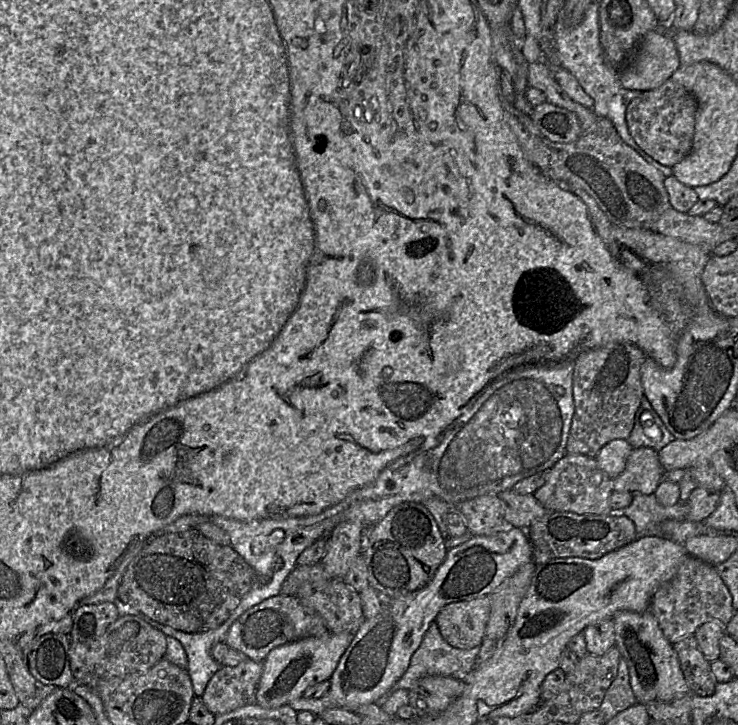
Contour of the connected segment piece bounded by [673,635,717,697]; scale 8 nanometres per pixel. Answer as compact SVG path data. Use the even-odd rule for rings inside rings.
M689 635L673 644L680 667L689 687L689 693L707 697L714 693L716 680L701 650L695 635Z

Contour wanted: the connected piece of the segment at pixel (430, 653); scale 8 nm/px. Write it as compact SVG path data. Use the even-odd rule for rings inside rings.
M435 621L431 622L425 632L421 644L411 657L409 666L405 673L391 686L391 688L382 695L376 702L378 707L386 702L389 696L399 689L410 690L414 687L419 679L427 675L442 675L453 677L461 681L465 681L474 668L476 667L476 659L479 653L479 647L471 649L459 649L449 645L441 636Z

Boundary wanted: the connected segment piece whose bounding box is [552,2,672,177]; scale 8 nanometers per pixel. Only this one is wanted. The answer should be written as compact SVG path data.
M593 2L586 10L583 20L575 27L562 24L562 10L559 13L553 32L555 53L562 67L567 69L580 83L585 92L594 100L592 111L598 116L609 119L622 141L634 149L648 163L657 168L665 177L672 175L672 168L664 166L644 152L631 136L626 122L626 110L630 102L642 92L624 88L619 80L619 69L610 64L600 41L599 3Z

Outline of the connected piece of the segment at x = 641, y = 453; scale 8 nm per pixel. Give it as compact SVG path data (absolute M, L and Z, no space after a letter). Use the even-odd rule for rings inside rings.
M652 448L633 449L623 472L613 479L613 489L617 492L653 494L666 475L658 452Z

